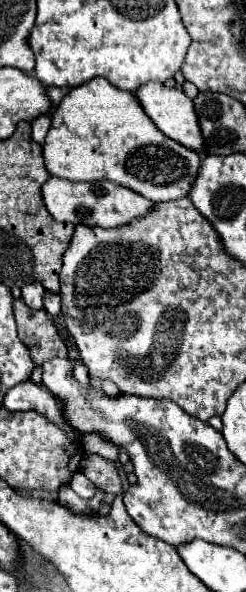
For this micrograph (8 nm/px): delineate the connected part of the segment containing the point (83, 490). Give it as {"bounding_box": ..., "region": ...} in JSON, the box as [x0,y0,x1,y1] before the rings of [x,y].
{"bounding_box":[69,471,95,499],"region":[[[77,471],[77,473],[71,477],[69,487],[71,487],[79,497],[85,497],[85,499],[91,499],[93,493],[95,493],[95,485],[93,485],[81,471]]]}

